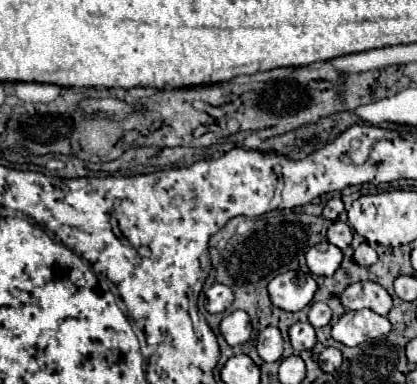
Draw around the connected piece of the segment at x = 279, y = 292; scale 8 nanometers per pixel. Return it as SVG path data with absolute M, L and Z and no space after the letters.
M285 272L275 276L267 288L271 302L277 308L283 308L287 312L299 312L313 300L317 284L311 278L311 274Z

